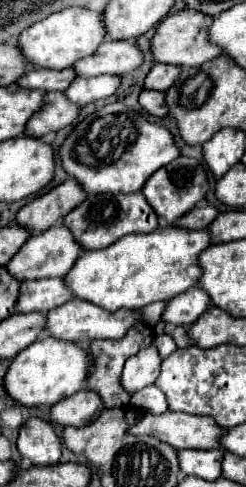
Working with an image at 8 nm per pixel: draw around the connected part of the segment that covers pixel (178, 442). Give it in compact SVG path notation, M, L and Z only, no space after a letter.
M186 412L146 414L130 428L130 434L150 434L168 442L177 450L222 448L220 438L226 428L220 428L210 416L194 416Z

